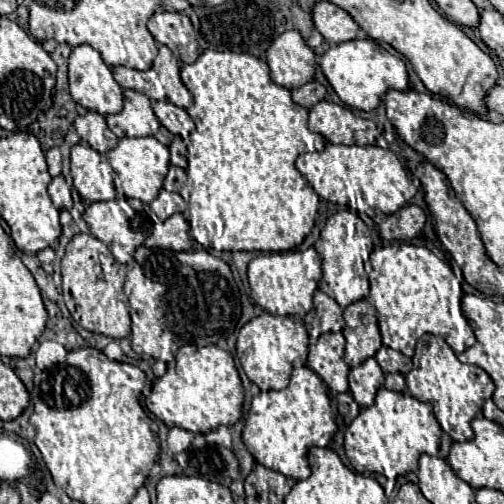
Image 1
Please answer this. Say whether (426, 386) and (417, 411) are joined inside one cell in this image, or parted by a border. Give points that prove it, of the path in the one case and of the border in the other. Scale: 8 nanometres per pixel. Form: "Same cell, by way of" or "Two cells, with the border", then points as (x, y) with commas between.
Two cells, with the border (407, 391), (416, 400), (432, 405), (443, 433)

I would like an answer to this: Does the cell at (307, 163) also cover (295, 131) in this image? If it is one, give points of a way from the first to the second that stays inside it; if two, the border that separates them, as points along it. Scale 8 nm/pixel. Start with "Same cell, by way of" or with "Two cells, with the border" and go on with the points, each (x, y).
Two cells, with the border (322, 200), (306, 182), (306, 179), (298, 172), (295, 163), (302, 154), (322, 152), (327, 143)

